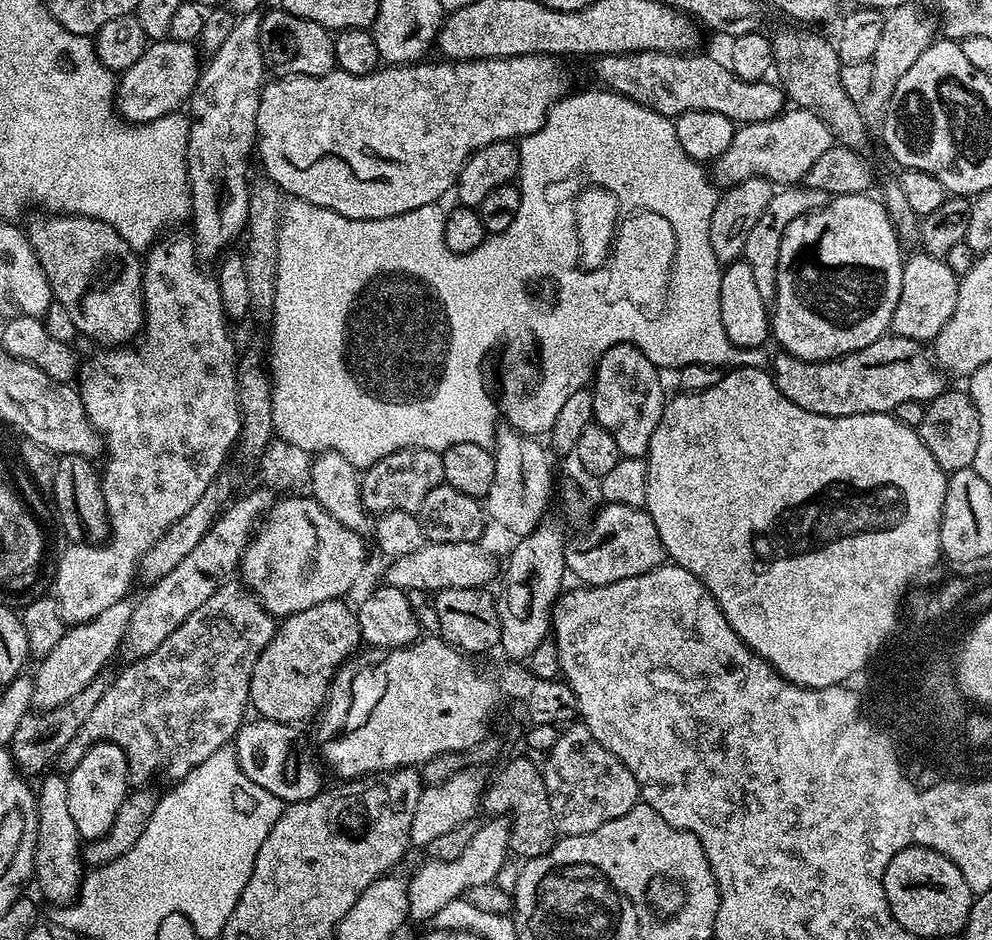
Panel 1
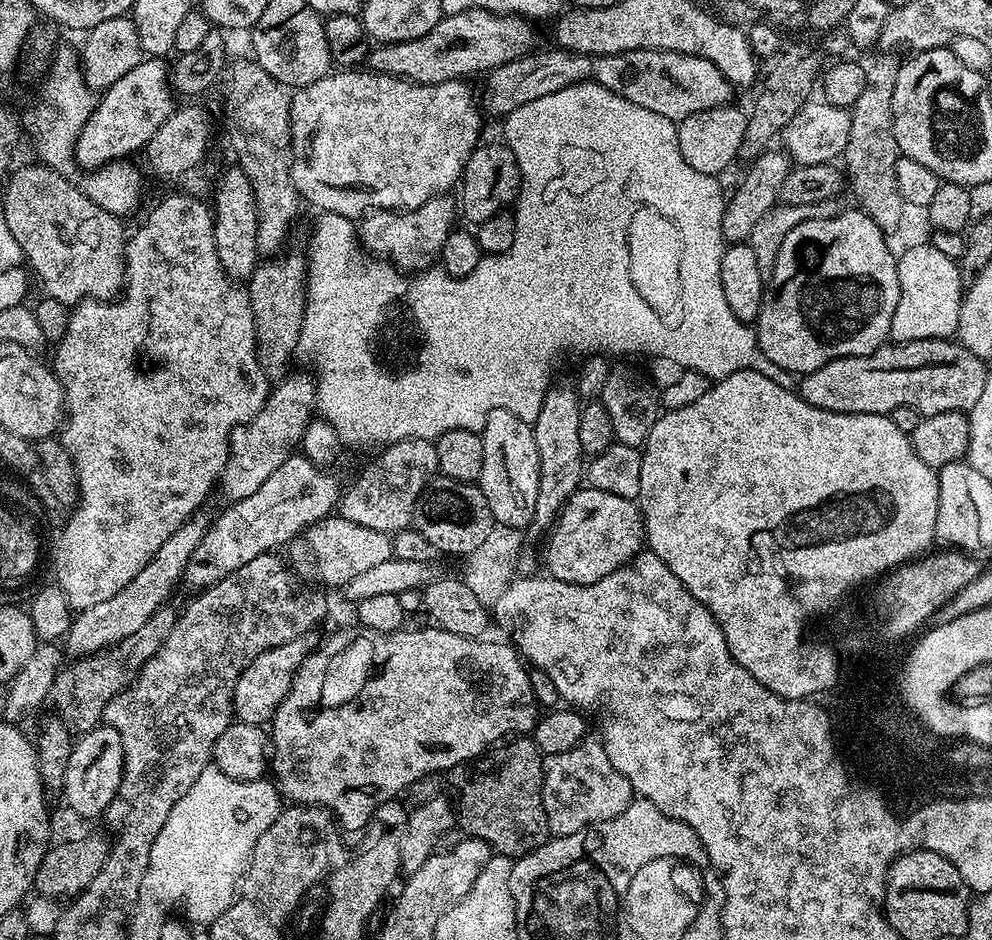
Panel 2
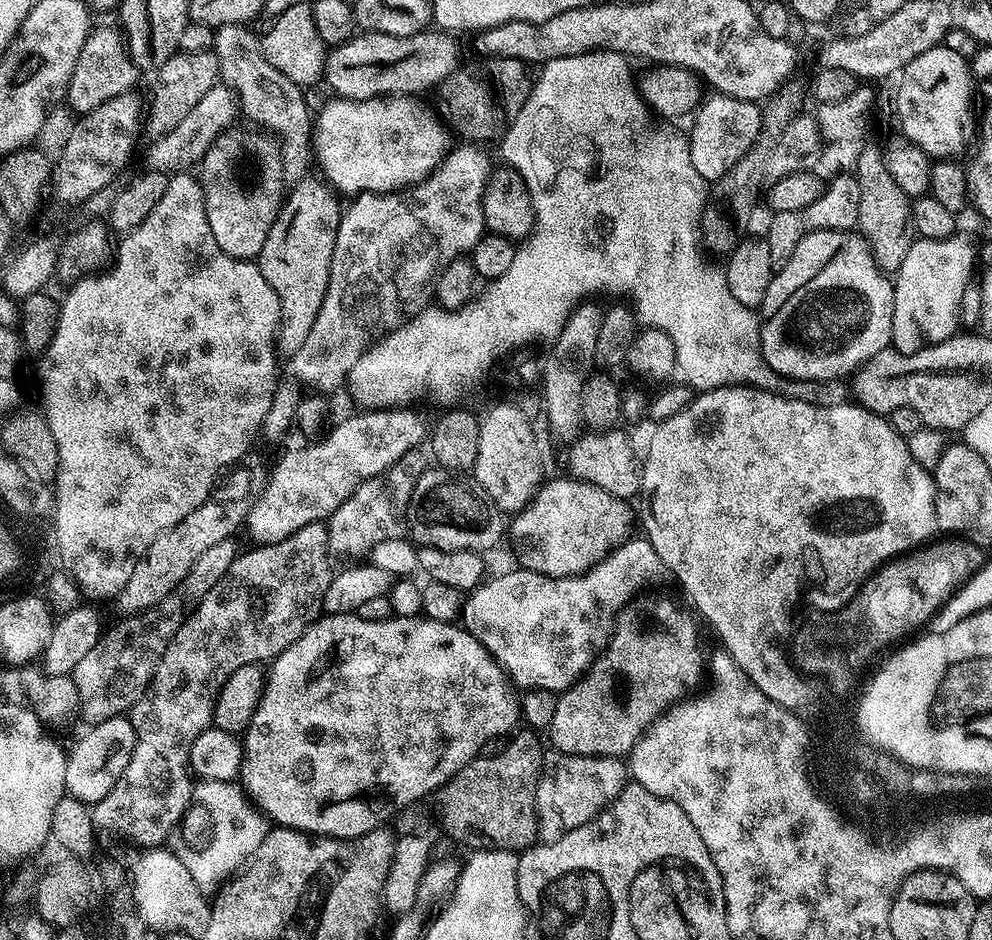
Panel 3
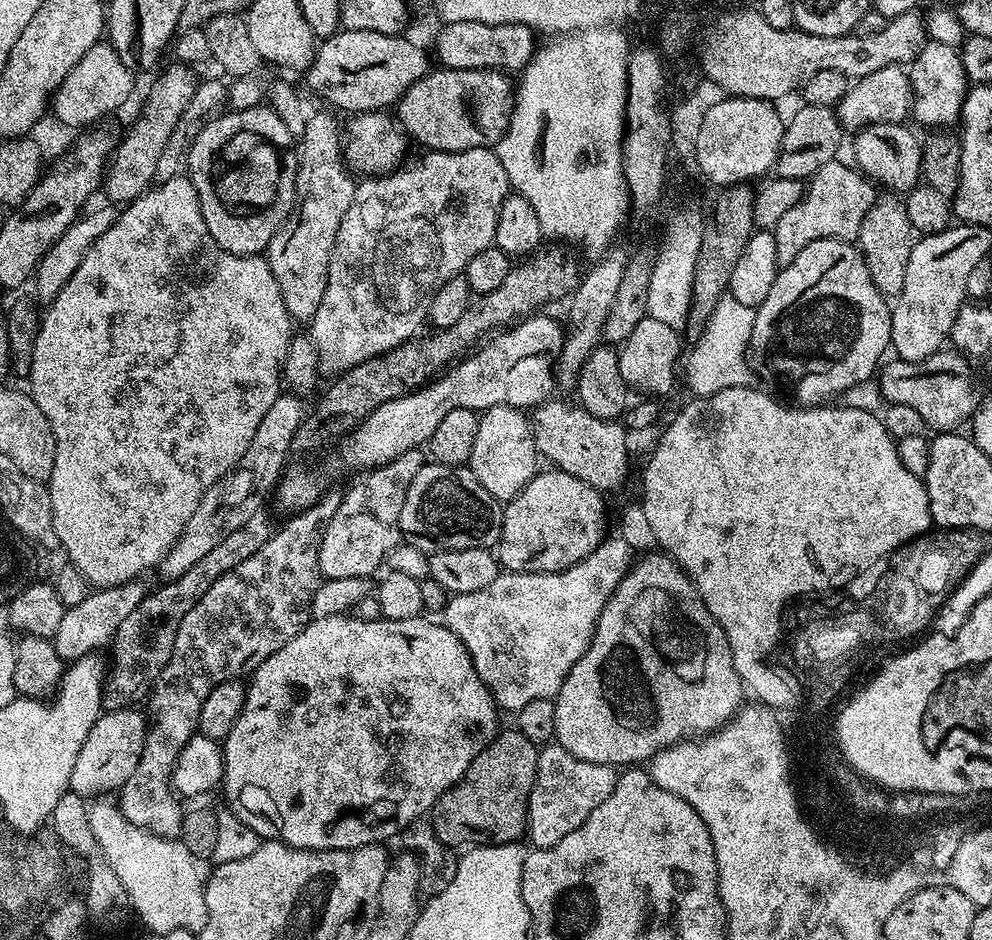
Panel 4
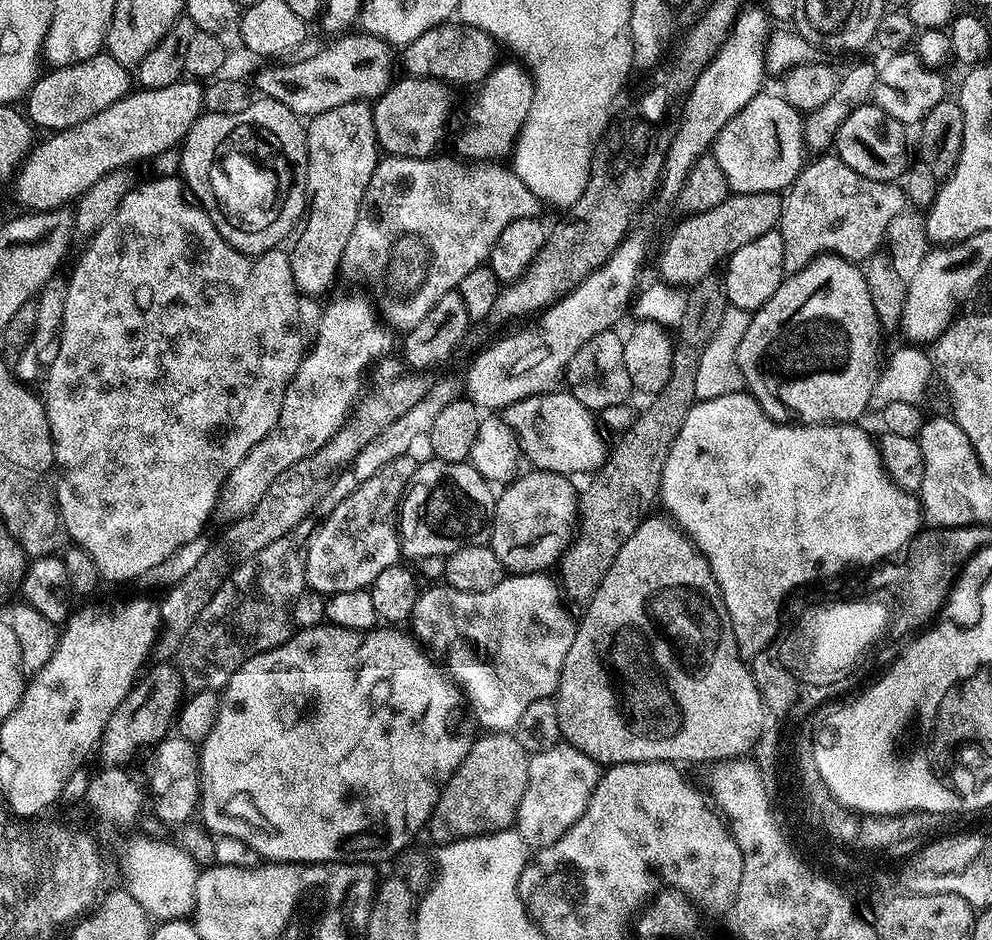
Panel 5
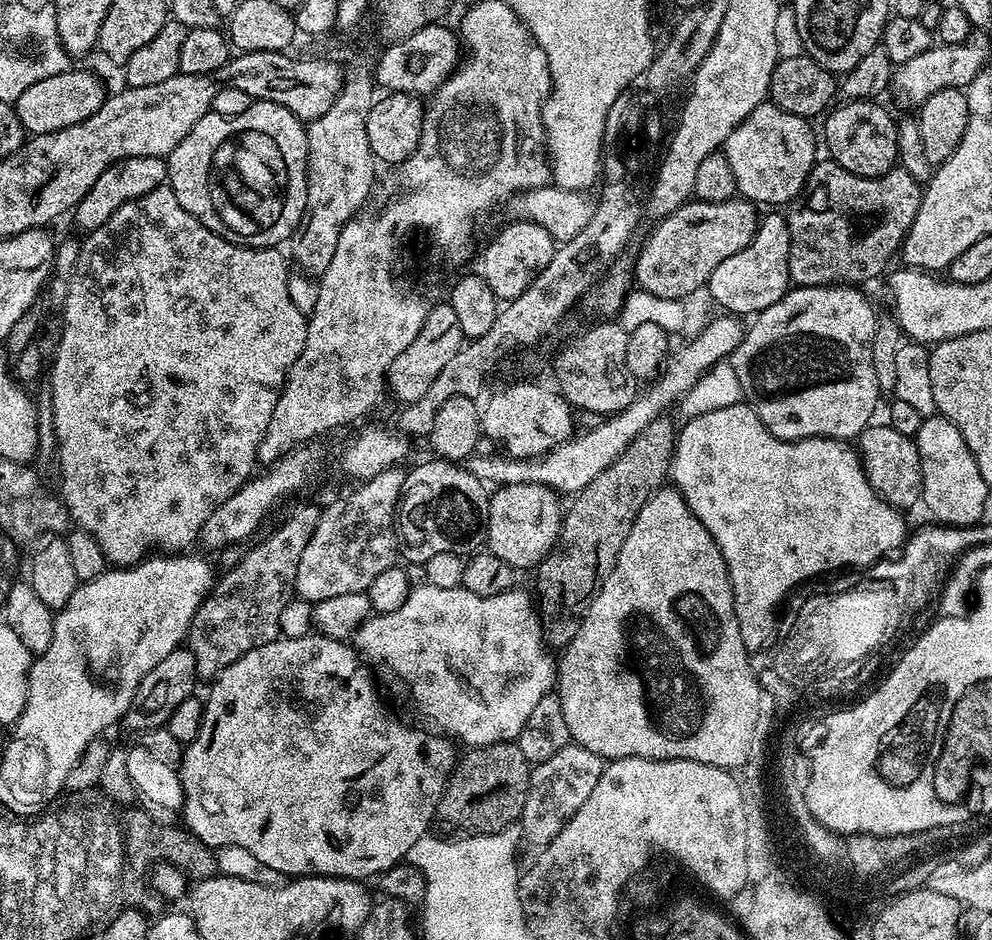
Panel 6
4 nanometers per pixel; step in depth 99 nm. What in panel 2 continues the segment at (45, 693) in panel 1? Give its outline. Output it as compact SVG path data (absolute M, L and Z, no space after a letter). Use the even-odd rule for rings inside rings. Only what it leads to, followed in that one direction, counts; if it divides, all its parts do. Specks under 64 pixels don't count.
M203 514L190 517L178 530L174 530L174 534L170 534L170 538L166 538L166 542L162 542L162 546L158 546L154 558L150 558L150 562L138 570L138 578L126 582L126 586L122 586L114 598L106 598L106 602L97 602L95 606L79 609L73 615L66 637L67 655L69 652L72 658L92 656L122 642L122 638L135 634L141 626L146 626L152 615L169 603L168 595L171 594L172 587L181 581L190 554L198 550L198 542L202 542L209 527L209 517L206 518Z

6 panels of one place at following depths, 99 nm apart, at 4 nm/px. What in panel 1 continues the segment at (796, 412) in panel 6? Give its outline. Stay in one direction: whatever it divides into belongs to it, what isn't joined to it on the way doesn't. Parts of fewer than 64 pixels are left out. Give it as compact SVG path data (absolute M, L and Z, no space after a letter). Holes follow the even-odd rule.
M872 194L834 196L818 211L794 218L786 226L778 254L778 286L770 312L771 339L777 340L787 355L803 360L839 360L873 344L891 329L894 306L898 306L898 294L902 294L906 256L900 253L900 247L902 241L883 203Z

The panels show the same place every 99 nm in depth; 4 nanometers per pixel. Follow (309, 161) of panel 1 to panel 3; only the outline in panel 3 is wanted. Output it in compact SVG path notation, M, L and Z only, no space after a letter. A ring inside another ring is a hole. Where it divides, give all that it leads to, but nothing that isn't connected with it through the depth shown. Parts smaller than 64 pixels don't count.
M375 96L369 100L345 100L343 98L332 98L332 101L321 110L320 116L314 120L314 152L320 156L324 156L320 160L320 168L323 179L337 193L352 192L351 194L359 194L362 192L399 192L405 188L411 188L413 184L421 184L427 176L432 173L444 161L444 157L450 151L450 143L448 144L449 129L446 127L445 121L441 119L435 111L432 112L423 104L423 99L416 96Z

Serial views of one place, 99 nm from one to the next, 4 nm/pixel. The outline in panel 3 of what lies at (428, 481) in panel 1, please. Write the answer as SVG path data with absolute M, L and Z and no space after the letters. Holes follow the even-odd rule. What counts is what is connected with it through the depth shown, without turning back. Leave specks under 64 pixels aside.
M412 448L394 466L390 466L382 474L374 478L366 478L338 510L329 516L328 525L328 551L340 556L367 555L373 548L386 540L399 540L405 535L410 494L414 494L414 486L418 478L430 467L427 455L423 456L420 448Z

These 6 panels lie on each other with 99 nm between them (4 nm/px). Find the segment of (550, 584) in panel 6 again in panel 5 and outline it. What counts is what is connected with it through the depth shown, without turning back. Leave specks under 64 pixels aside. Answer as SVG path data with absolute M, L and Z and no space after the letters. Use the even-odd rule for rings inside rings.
M708 275L687 289L682 318L674 332L669 381L647 401L649 404L644 409L637 411L634 424L619 433L617 440L620 441L611 445L608 459L579 493L578 531L571 547L558 561L559 579L574 595L591 598L606 570L610 570L618 550L622 550L622 542L626 542L653 511L652 503L655 505L660 495L662 470L670 446L674 446L674 438L678 438L678 430L682 430L682 422L686 422L686 414L690 414L697 401L694 382L698 382L700 359L729 306L724 281L719 275Z

